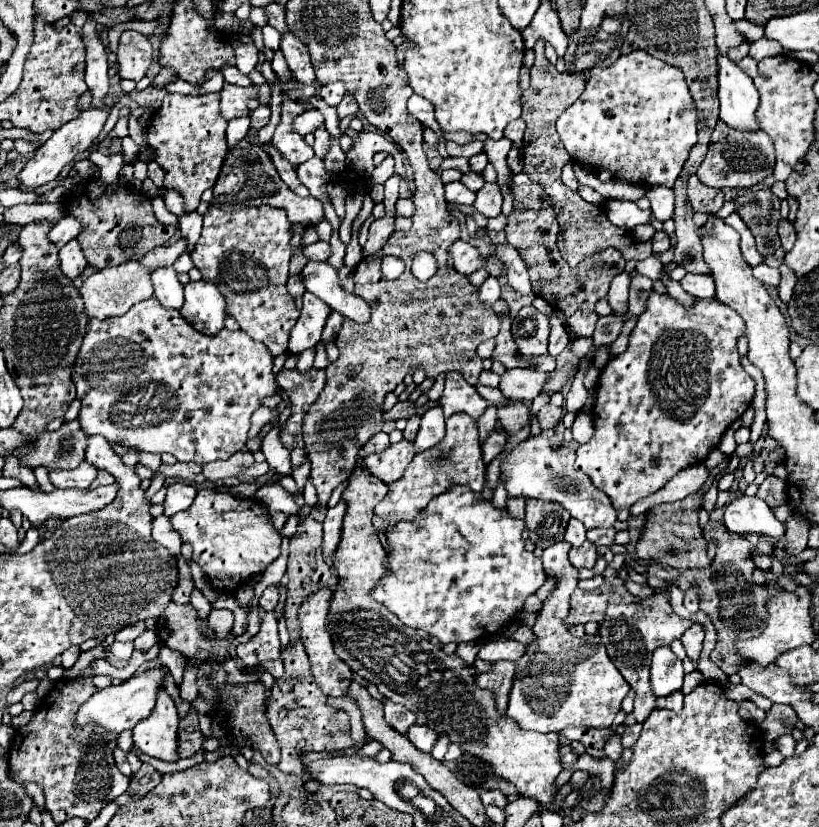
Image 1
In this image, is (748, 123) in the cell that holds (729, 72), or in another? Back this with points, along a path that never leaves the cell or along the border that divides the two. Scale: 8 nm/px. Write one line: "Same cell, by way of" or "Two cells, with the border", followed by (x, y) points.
Same cell, by way of (733, 79)

